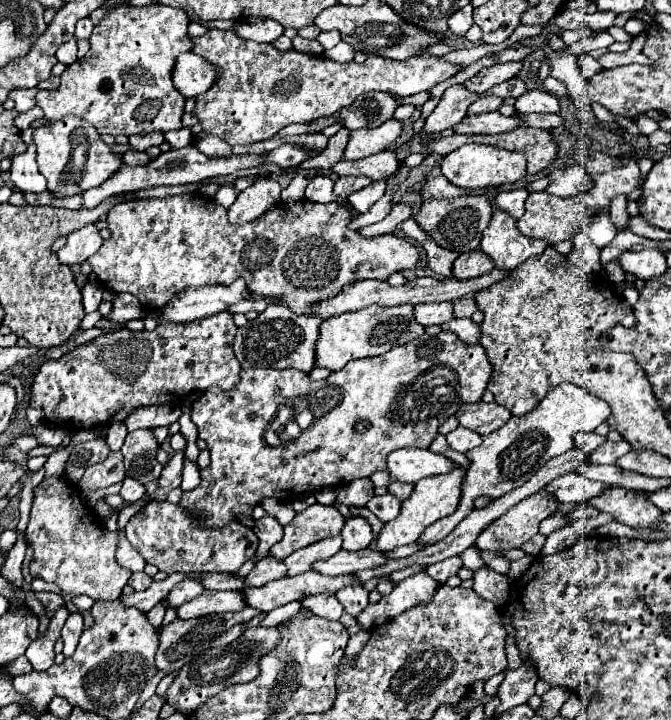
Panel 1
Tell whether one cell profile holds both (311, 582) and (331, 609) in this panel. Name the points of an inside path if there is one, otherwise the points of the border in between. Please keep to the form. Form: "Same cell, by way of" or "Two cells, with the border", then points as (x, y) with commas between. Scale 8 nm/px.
Two cells, with the border (298, 601), (301, 598), (307, 598), (307, 596), (317, 594), (328, 594), (331, 596), (335, 595)

